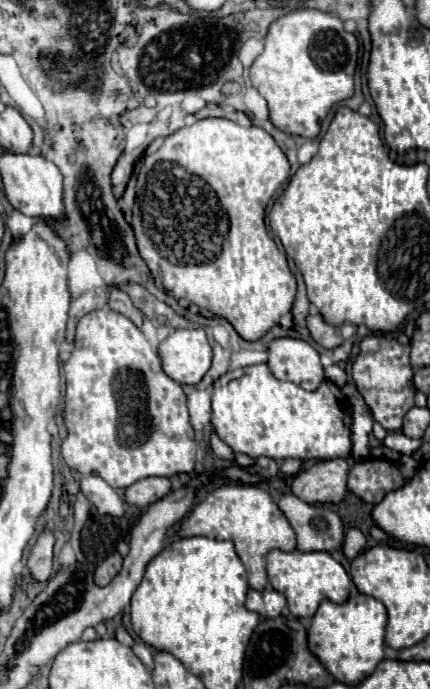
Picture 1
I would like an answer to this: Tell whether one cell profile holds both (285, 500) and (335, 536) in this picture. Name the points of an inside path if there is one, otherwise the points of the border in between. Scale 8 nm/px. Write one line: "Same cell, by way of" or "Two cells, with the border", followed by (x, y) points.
Same cell, by way of (330, 518)

